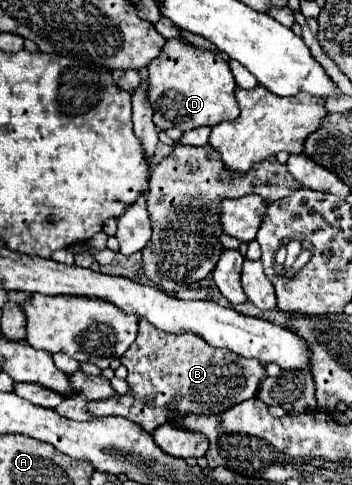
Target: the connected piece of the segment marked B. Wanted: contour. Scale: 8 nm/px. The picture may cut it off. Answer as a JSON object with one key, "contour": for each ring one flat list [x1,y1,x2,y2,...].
{"contour":[[139,320,137,338,129,346,129,352,121,356,121,364,129,368,127,382,131,392,125,396,115,394,109,400,93,400,89,402,89,412,93,416,129,418,147,432,165,424,169,410,177,410,181,414,223,412,241,400,253,398,259,382,265,378,265,368,257,360,213,348,199,336,161,332,153,328,153,324,145,324,145,320]]}

